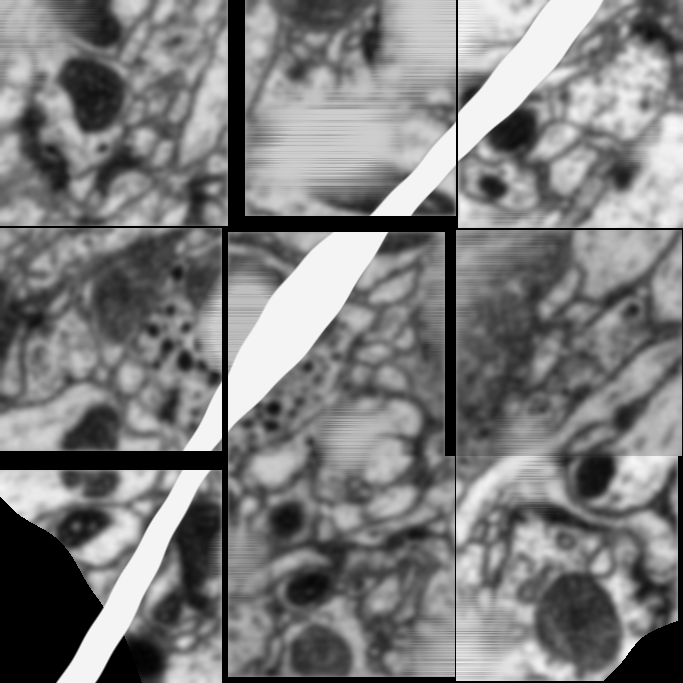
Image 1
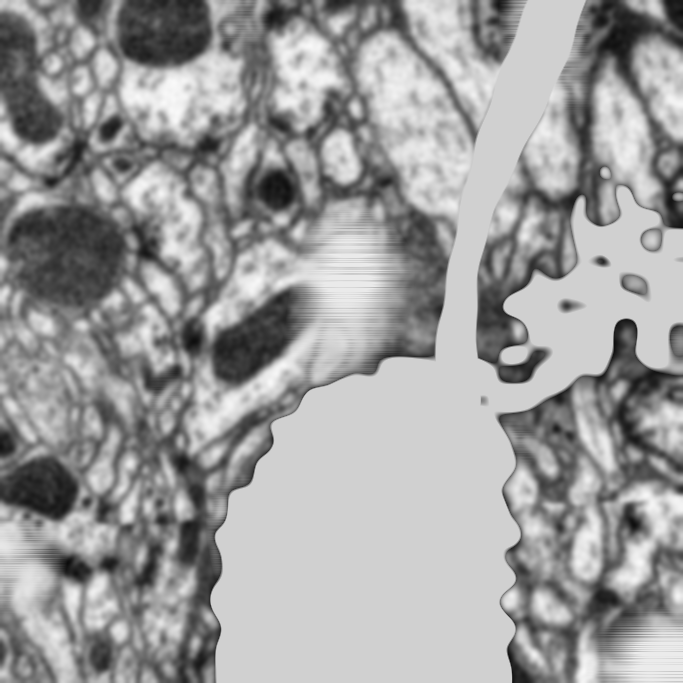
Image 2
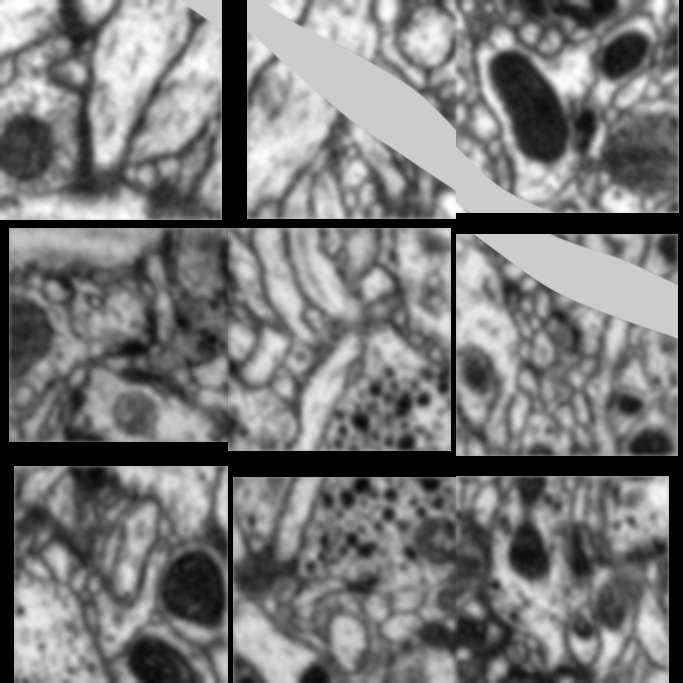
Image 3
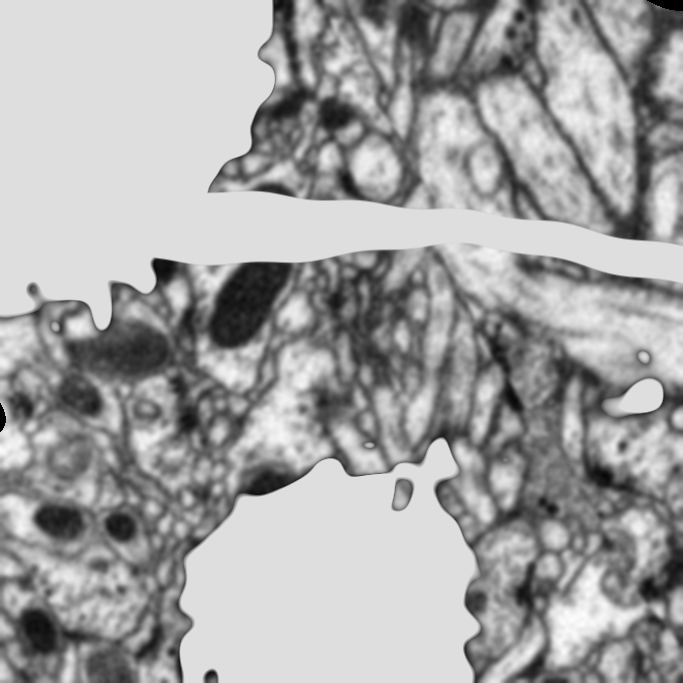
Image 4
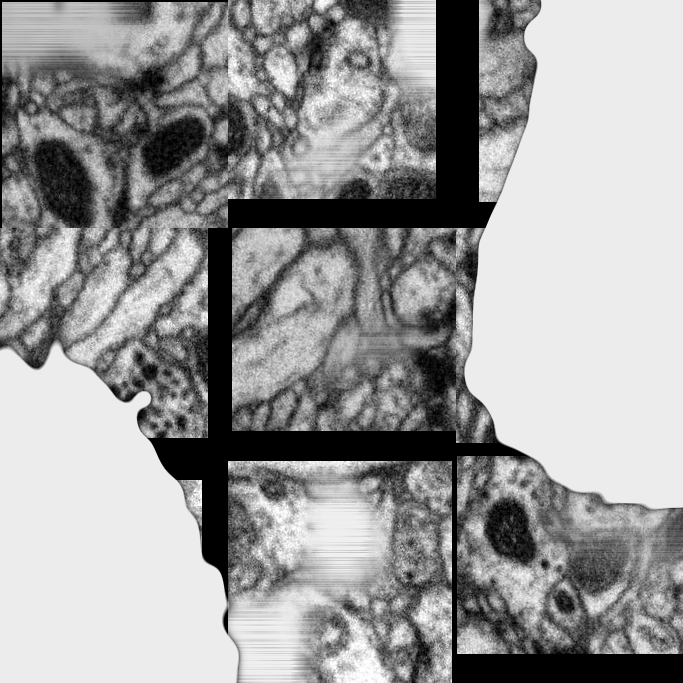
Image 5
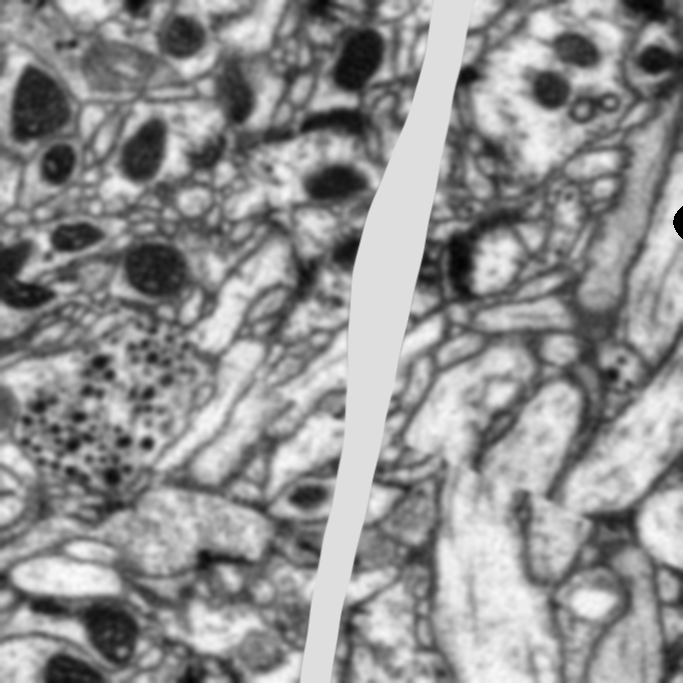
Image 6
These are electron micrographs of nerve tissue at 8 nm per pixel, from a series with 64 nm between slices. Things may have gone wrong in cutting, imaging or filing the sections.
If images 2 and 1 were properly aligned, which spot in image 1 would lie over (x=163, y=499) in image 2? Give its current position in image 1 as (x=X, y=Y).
(x=159, y=209)

